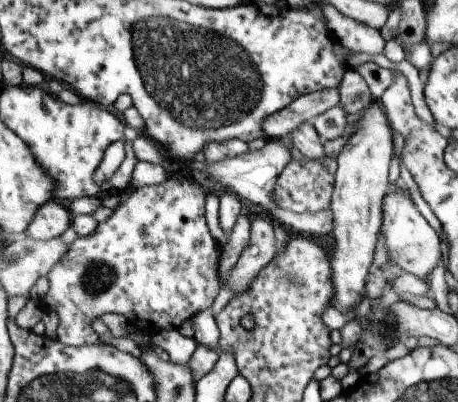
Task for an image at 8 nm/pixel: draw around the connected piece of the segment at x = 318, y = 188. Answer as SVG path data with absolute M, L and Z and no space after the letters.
M304 159L290 161L278 179L274 197L279 208L288 209L295 213L316 213L329 208L333 193L333 175L330 175L320 159Z

